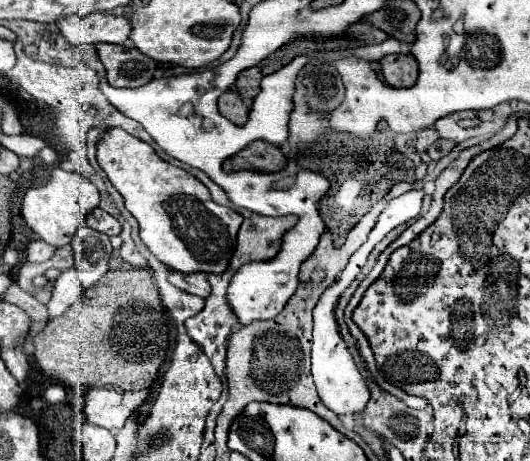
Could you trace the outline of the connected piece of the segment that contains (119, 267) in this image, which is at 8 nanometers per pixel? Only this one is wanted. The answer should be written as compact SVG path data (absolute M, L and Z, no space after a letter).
M112 256L110 270L92 288L88 288L74 306L70 306L62 316L50 320L44 330L34 336L34 358L42 372L68 386L116 386L122 390L144 390L156 380L158 368L166 358L166 348L168 326L158 288L152 280L152 270L148 266L130 266L120 256Z

